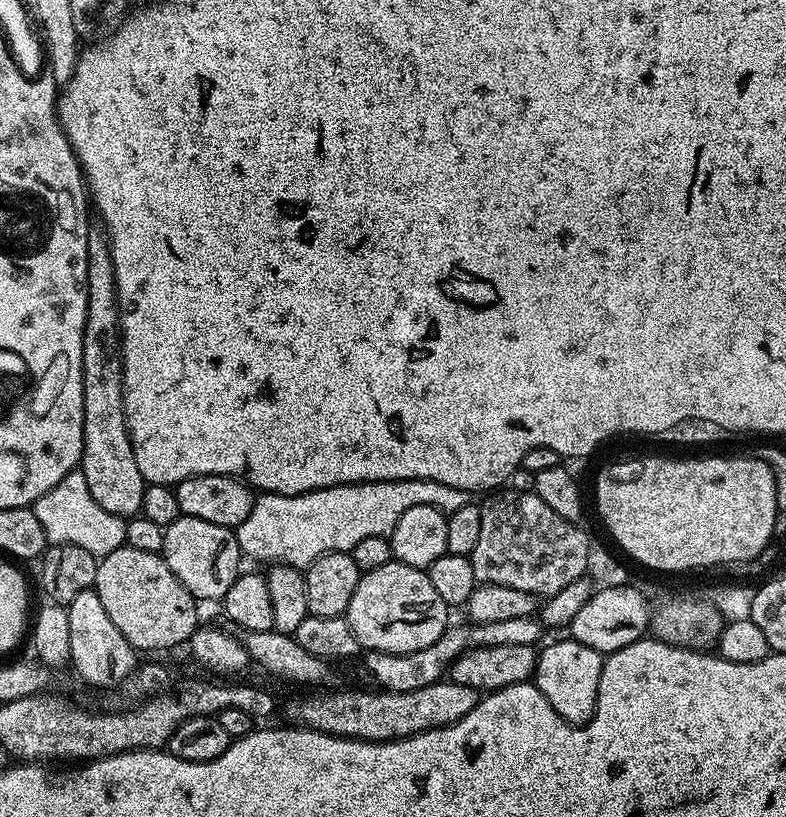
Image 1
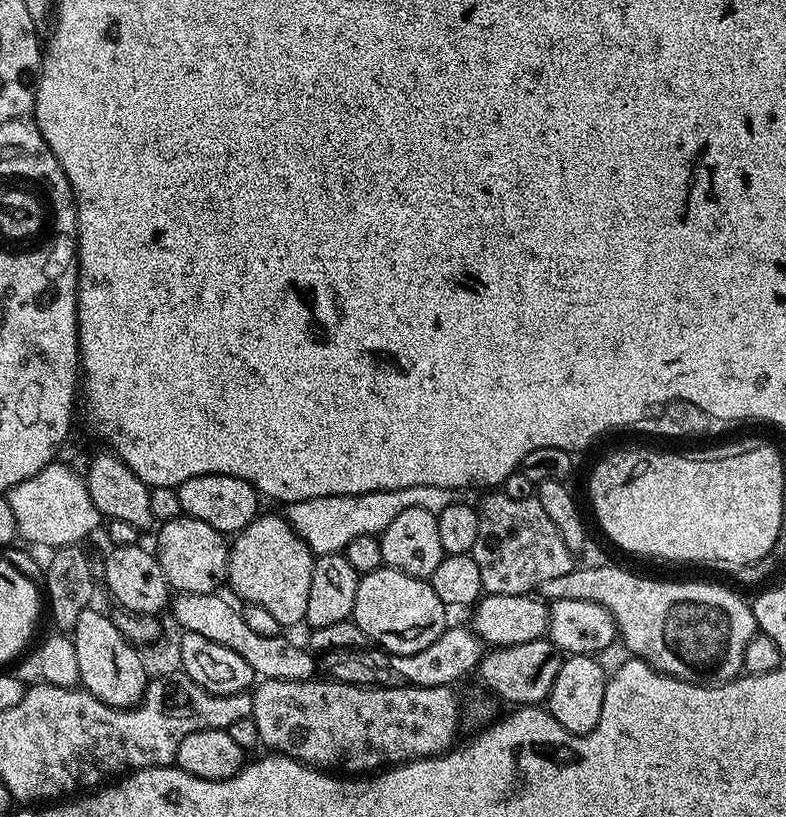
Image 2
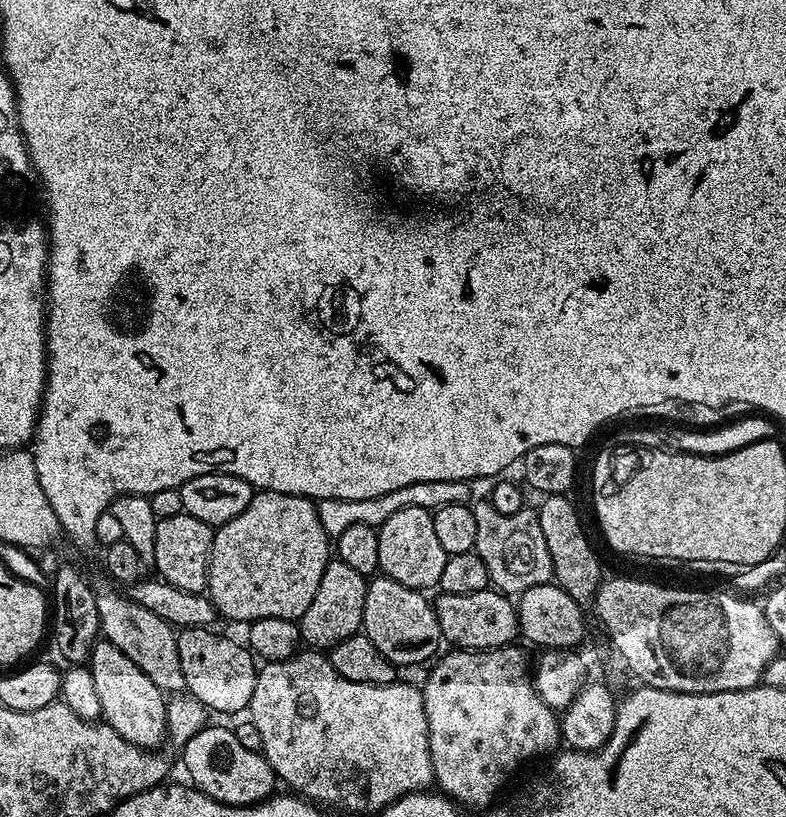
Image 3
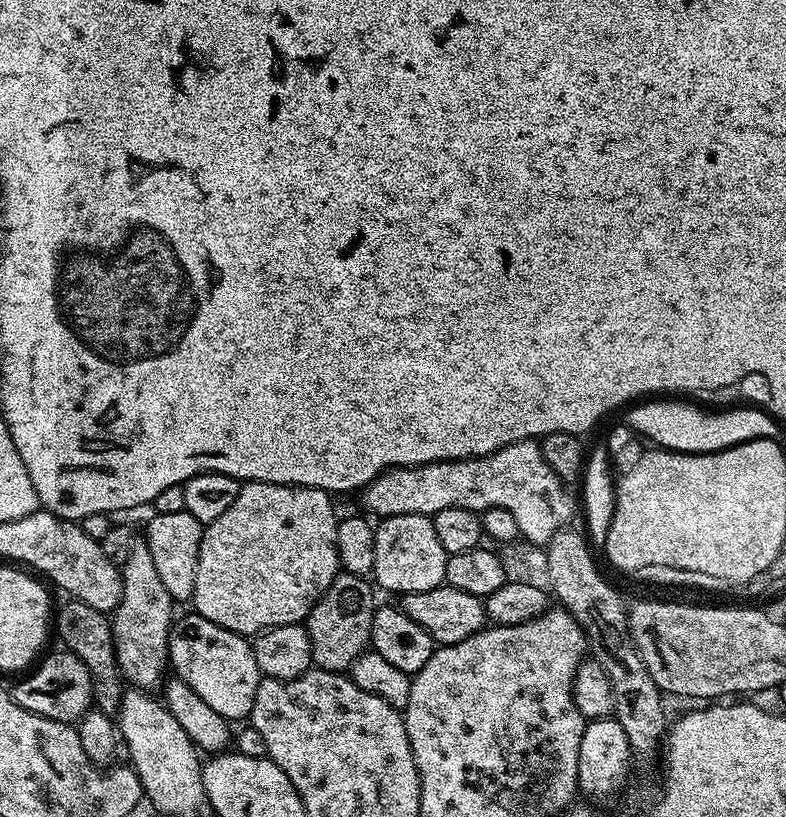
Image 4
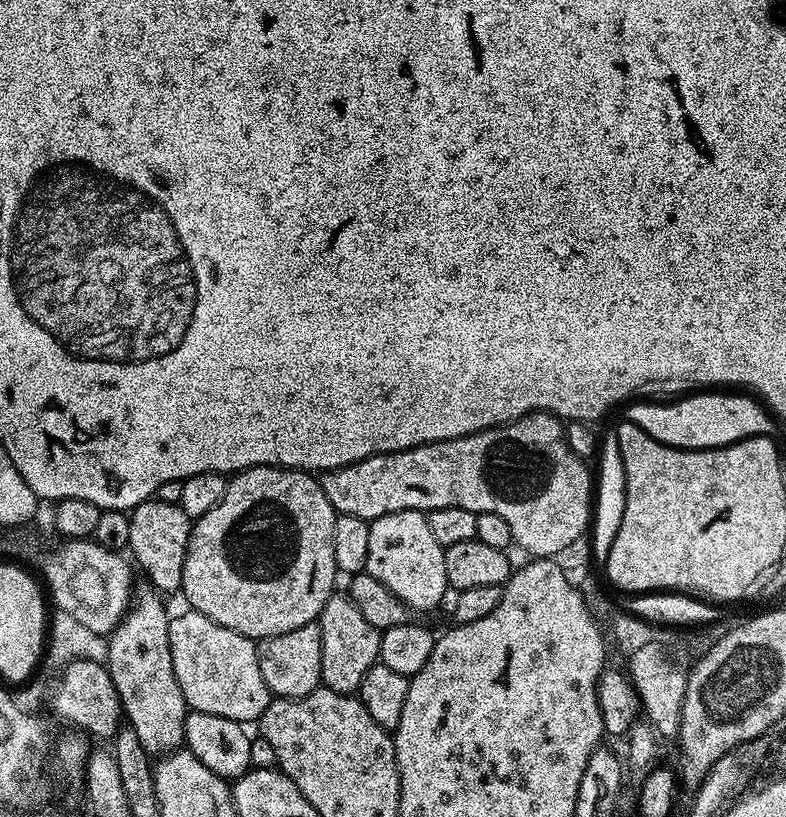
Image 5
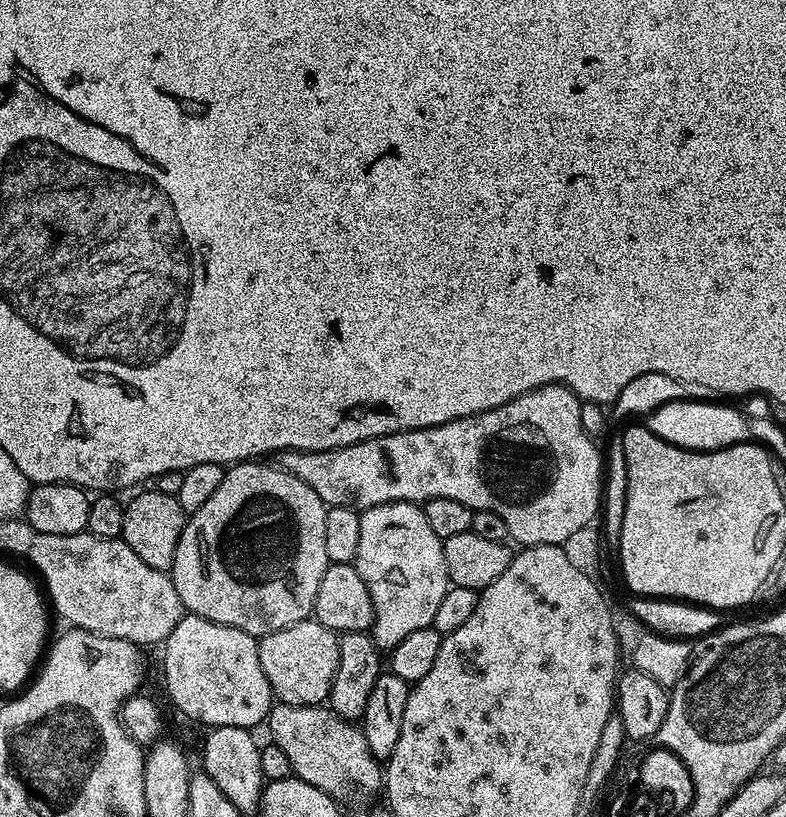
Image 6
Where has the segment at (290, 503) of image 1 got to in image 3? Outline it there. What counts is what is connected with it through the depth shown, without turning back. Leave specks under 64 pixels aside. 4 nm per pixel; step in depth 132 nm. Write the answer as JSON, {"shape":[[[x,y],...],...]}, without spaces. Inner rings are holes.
{"shape":[[[439,480],[438,482],[422,482],[421,484],[411,484],[402,490],[390,490],[390,494],[382,494],[378,498],[366,498],[365,500],[339,500],[330,498],[321,500],[316,504],[318,518],[322,522],[322,530],[330,538],[335,538],[342,534],[342,530],[348,529],[355,524],[370,524],[379,526],[390,518],[390,514],[398,514],[406,506],[418,506],[435,510],[444,504],[468,504],[473,499],[473,485],[467,480]]]}

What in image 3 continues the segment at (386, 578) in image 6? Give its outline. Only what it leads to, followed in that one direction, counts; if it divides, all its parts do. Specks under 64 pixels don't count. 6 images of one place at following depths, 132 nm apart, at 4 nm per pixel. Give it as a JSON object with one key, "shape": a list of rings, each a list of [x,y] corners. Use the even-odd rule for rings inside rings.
{"shape":[[[406,506],[398,510],[398,514],[390,514],[390,518],[378,526],[380,572],[394,582],[402,582],[402,586],[435,589],[442,578],[442,566],[446,566],[448,558],[434,531],[432,512],[427,508]]]}

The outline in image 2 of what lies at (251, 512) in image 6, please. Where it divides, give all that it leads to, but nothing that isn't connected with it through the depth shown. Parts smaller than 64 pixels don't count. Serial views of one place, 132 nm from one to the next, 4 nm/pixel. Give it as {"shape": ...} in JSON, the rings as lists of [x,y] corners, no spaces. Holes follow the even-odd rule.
{"shape":[[[257,515],[243,530],[235,533],[228,549],[227,587],[233,588],[244,599],[245,605],[257,604],[262,610],[274,614],[281,626],[300,624],[306,614],[306,602],[310,599],[310,574],[314,570],[314,553],[308,549],[306,542],[292,528],[283,515]]]}

